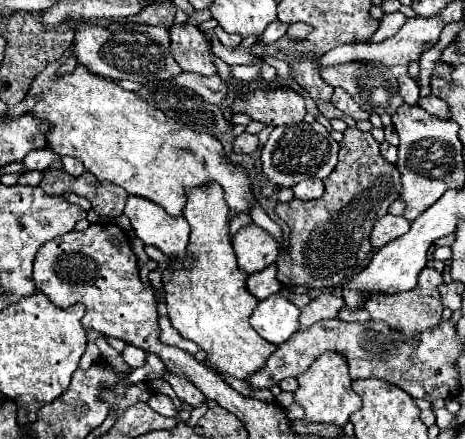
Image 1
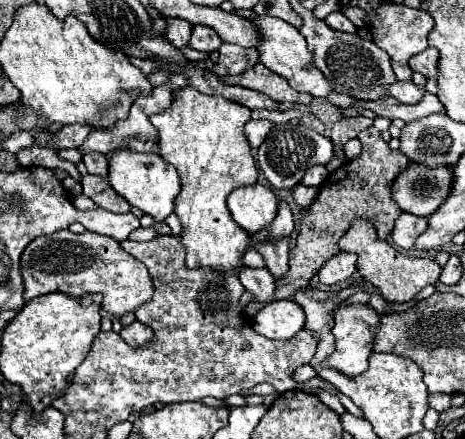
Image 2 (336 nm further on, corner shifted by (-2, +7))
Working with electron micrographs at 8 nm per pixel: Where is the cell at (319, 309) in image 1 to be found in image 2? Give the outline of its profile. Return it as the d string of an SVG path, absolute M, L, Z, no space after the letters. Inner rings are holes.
M340 251L322 265L322 269L318 271L318 277L320 277L322 285L336 285L340 281L346 281L354 271L356 271L354 253Z

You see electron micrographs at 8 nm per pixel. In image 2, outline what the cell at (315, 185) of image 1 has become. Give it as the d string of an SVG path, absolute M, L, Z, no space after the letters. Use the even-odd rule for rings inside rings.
M316 165L316 167L306 171L306 175L302 179L302 185L306 185L306 187L320 187L326 179L328 179L326 167L324 165Z

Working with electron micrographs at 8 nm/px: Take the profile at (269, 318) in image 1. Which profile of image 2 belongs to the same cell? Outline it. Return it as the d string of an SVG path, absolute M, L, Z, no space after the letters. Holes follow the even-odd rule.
M292 299L270 301L254 319L252 327L268 339L290 339L304 327L306 315Z

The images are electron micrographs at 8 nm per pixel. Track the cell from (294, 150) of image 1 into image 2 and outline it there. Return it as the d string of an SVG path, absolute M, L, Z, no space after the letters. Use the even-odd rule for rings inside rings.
M284 123L284 125L276 125L268 133L266 141L258 149L256 159L258 159L260 171L264 173L266 181L274 189L292 189L302 181L306 169L314 165L326 165L332 159L332 155L334 155L334 147L326 137L322 137L310 127L302 127L300 123L294 123L294 125Z

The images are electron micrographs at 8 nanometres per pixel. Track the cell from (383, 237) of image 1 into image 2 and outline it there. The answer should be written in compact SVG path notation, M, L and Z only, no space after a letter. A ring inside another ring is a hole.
M402 213L392 229L392 239L398 247L402 249L412 249L416 239L420 237L420 233L426 231L428 219L426 217L416 217L410 213Z

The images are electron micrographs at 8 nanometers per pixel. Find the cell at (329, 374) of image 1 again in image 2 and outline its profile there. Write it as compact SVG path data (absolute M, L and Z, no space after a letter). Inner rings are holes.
M348 303L348 305L340 305L334 311L334 337L336 337L336 351L326 359L326 365L336 367L338 371L342 371L348 377L360 375L368 369L368 357L372 353L372 345L374 345L374 333L380 325L380 313L374 311L370 305L364 303Z

